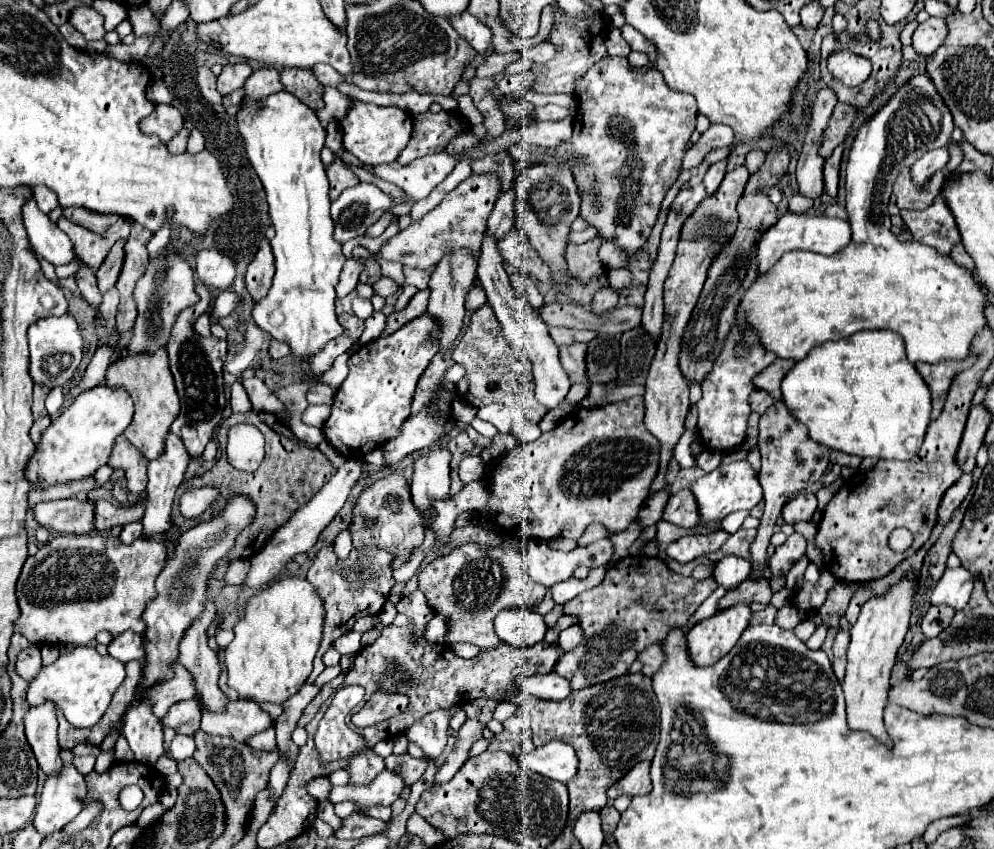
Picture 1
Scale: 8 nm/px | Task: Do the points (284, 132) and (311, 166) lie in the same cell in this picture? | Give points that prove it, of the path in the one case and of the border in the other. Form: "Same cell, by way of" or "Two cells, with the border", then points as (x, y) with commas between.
Same cell, by way of (299, 150)

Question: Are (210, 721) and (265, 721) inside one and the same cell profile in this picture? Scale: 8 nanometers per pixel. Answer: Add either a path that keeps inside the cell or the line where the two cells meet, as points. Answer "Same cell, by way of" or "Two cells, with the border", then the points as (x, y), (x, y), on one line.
Same cell, by way of (237, 722)

